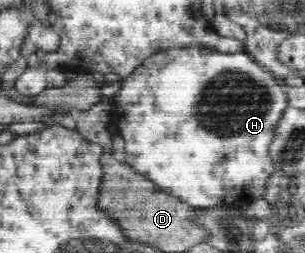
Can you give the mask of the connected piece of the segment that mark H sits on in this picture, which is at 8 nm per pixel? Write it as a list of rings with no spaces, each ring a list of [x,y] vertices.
[[[189,46],[188,48],[171,48],[161,50],[159,53],[147,57],[132,75],[127,78],[119,78],[121,89],[109,100],[113,109],[110,111],[112,123],[117,123],[119,133],[125,142],[125,153],[127,164],[131,164],[135,171],[139,171],[145,177],[157,184],[161,190],[169,192],[171,195],[183,200],[186,204],[196,208],[209,208],[219,205],[233,205],[237,208],[245,206],[254,199],[261,199],[265,195],[267,189],[267,179],[277,172],[275,162],[269,159],[269,150],[267,147],[271,145],[271,139],[275,137],[275,129],[279,125],[279,119],[283,115],[283,111],[287,109],[286,90],[283,85],[279,85],[279,79],[275,75],[271,75],[263,64],[257,62],[247,53],[219,53],[219,50],[203,49],[201,47]]]

